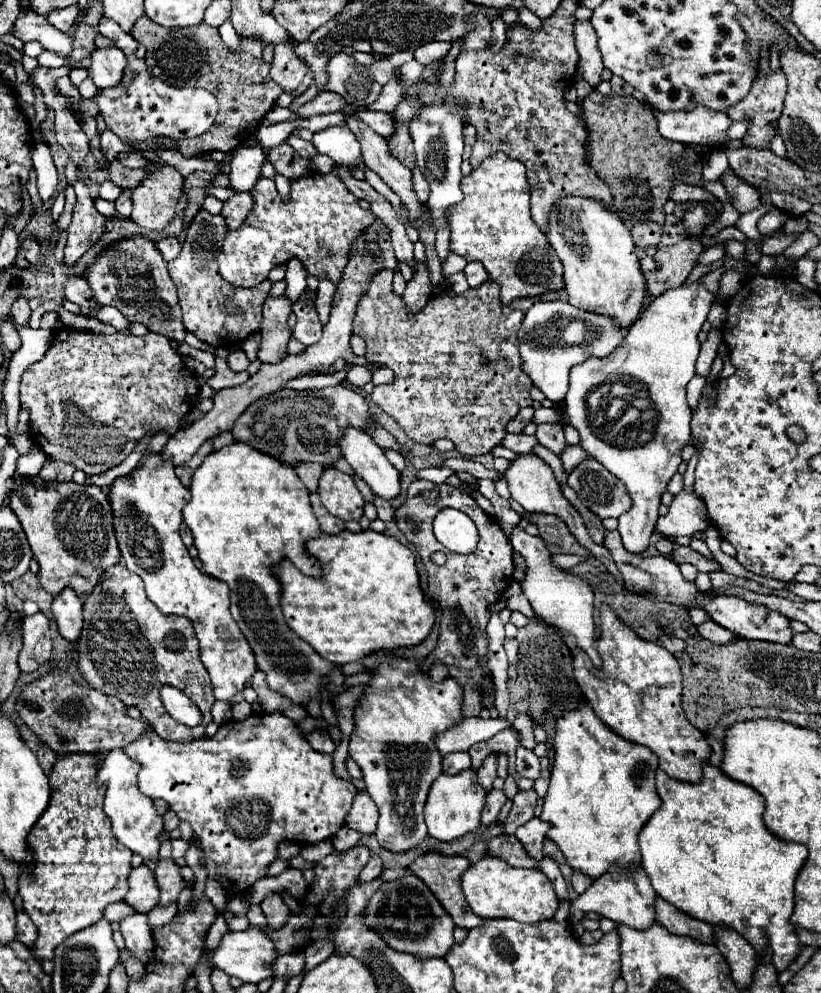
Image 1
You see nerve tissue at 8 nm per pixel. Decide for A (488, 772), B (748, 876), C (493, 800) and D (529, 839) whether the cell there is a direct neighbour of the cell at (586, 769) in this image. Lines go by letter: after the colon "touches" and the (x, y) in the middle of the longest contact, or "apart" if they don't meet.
A: apart
B: touches (650, 816)
C: apart
D: touches (547, 822)

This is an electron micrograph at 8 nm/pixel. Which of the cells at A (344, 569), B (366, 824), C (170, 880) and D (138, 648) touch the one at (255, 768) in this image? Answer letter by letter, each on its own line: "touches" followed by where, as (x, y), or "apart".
A: apart
B: touches (350, 807)
C: apart
D: touches (176, 741)

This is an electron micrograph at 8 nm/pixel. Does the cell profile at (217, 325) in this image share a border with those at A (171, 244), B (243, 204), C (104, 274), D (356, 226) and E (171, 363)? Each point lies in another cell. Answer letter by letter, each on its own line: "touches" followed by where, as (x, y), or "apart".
A: touches (177, 255)
B: touches (225, 221)
C: touches (176, 295)
D: touches (233, 284)
E: apart

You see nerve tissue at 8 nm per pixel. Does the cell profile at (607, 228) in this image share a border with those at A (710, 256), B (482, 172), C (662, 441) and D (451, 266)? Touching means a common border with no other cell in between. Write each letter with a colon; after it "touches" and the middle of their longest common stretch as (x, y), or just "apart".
A: apart
B: touches (557, 258)
C: touches (640, 312)
D: apart

